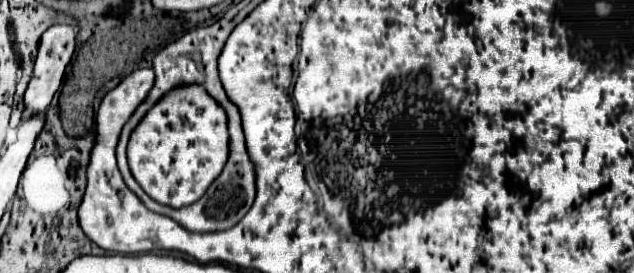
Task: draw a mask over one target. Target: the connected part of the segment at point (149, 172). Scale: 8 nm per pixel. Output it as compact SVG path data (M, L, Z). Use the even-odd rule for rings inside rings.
M198 83L170 89L148 109L128 141L128 163L134 179L154 201L168 207L184 207L198 201L218 179L228 157L228 115Z

